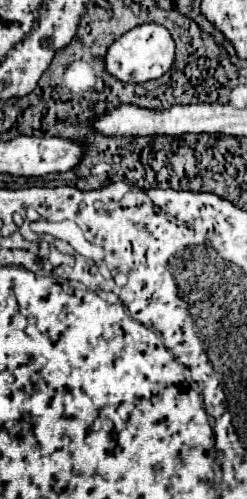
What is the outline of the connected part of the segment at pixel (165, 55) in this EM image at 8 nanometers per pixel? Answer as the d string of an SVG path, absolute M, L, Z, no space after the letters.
M140 24L112 42L106 50L106 72L120 82L148 82L166 74L174 60L174 40L160 24Z

